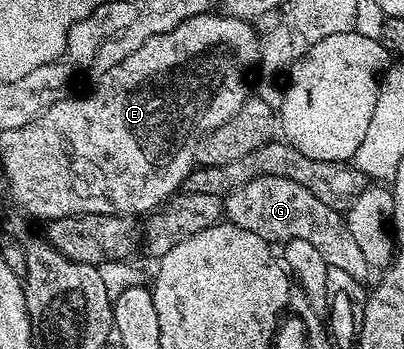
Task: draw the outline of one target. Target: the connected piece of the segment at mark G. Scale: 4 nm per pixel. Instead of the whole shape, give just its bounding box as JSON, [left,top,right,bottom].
[223,175,370,280]

